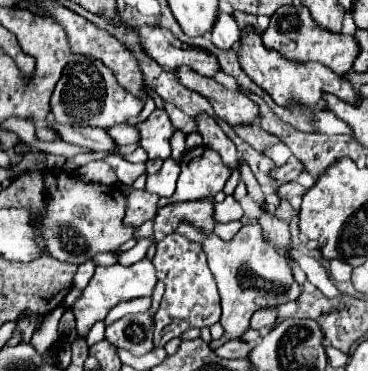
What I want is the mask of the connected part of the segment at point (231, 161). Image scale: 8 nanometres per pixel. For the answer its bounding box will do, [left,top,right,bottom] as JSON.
[198,117,240,169]

